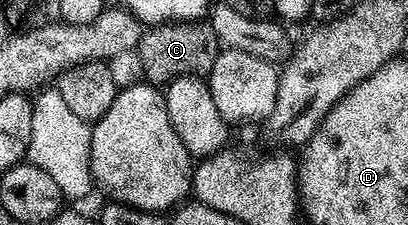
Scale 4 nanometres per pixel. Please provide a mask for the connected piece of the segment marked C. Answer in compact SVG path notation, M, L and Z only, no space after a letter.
M203 19L170 20L166 24L151 25L135 50L142 58L145 81L153 86L167 86L179 76L207 77L220 56L222 45L211 23Z

